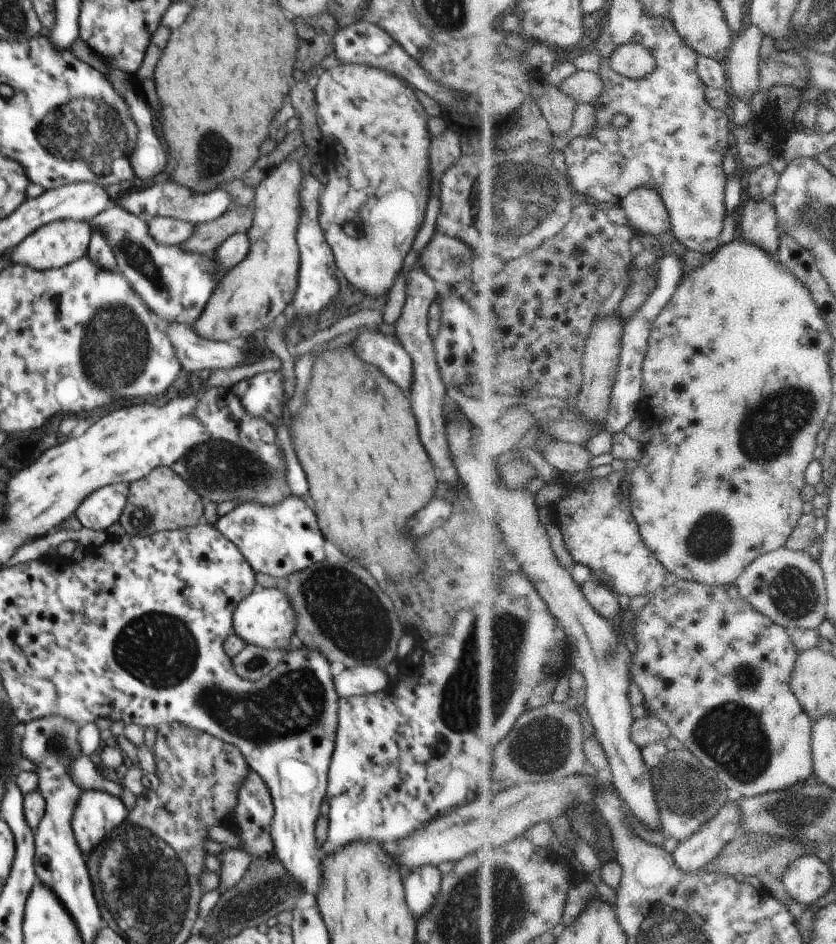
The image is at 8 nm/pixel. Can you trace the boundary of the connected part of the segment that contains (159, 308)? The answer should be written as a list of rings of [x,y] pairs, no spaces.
[[[113,202],[94,218],[87,220],[92,230],[100,231],[115,252],[118,271],[130,282],[131,287],[139,297],[147,304],[148,308],[166,322],[188,323],[192,326],[202,314],[208,299],[212,296],[217,282],[226,274],[226,271],[218,269],[212,255],[199,255],[190,251],[184,251],[180,246],[166,246],[157,243],[148,232],[147,222],[140,220],[136,215],[130,214],[126,209]]]

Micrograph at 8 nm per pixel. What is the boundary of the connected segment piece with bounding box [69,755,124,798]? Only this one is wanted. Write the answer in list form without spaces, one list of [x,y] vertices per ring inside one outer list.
[[[82,755],[74,759],[69,766],[69,773],[82,793],[102,791],[117,798],[122,797],[124,791],[122,785],[104,778],[94,757]]]

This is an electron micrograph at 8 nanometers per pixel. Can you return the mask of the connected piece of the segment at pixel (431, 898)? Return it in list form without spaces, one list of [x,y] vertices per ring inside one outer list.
[[[420,865],[410,871],[405,888],[405,901],[414,918],[418,919],[436,902],[441,889],[442,874],[434,865]]]

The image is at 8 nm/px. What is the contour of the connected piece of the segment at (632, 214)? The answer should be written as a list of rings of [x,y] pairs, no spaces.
[[[642,187],[632,191],[623,200],[622,206],[631,225],[639,232],[660,236],[673,230],[671,210],[655,188]]]

